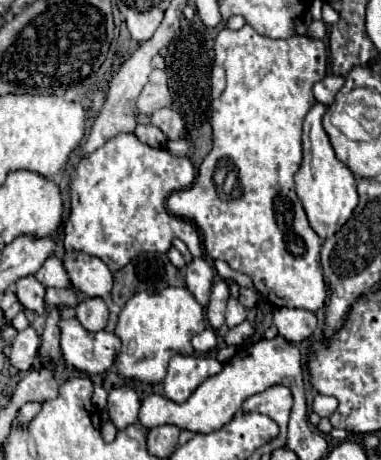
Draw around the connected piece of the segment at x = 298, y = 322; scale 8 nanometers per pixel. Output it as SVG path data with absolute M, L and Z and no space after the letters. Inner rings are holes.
M279 308L273 312L273 324L277 326L279 334L289 342L303 342L307 340L315 328L317 318L309 310L295 310L295 308Z

